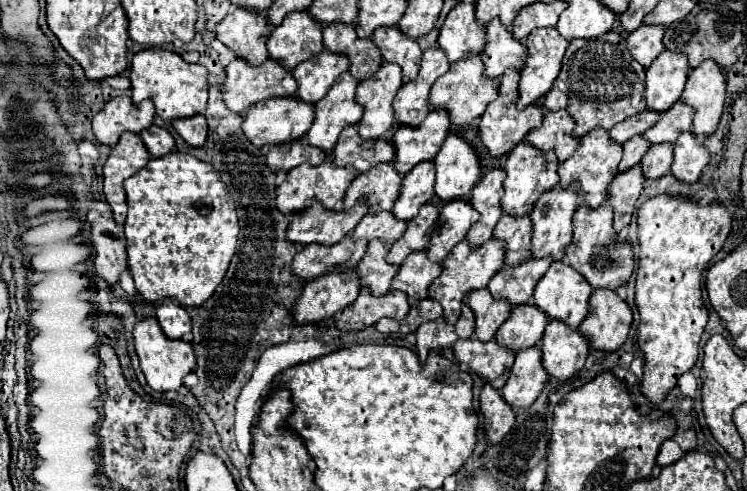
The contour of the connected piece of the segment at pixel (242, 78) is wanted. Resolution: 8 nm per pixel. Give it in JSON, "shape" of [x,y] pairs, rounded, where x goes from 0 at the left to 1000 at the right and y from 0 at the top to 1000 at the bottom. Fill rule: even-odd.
{"shape":[[[315,118],[301,143],[304,143],[304,159],[296,175],[299,204],[312,228],[320,228],[320,232],[347,204],[355,204],[363,196],[392,196],[398,187],[398,163],[392,159],[392,151],[365,118],[360,118],[349,134],[333,134],[333,126],[328,126],[325,118]]]}

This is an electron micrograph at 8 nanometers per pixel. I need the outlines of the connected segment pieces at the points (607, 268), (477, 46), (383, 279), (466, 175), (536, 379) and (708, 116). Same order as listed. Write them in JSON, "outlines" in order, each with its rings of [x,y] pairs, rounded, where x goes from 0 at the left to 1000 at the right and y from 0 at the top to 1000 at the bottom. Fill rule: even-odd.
{"outlines":[[[[813,411],[799,428],[788,428],[788,420],[778,415],[770,432],[767,460],[767,493],[756,505],[756,534],[780,558],[794,587],[826,591],[834,582],[845,566],[850,542],[847,497],[821,477],[821,428],[813,424]]],[[[614,4],[598,29],[585,90],[596,102],[601,126],[641,110],[649,98],[649,53],[639,45],[633,4]]],[[[494,493],[494,509],[478,538],[478,554],[483,562],[483,582],[494,587],[499,599],[515,599],[523,582],[523,570],[529,566],[534,542],[521,538],[515,530],[515,517],[521,513],[521,501],[515,493]]],[[[601,273],[588,314],[582,318],[585,371],[582,395],[590,407],[609,407],[628,399],[636,371],[641,371],[647,338],[639,305],[614,273]]],[[[711,705],[708,713],[692,717],[689,741],[681,754],[681,770],[671,790],[671,807],[687,831],[708,831],[724,802],[732,774],[730,749],[724,749],[724,709]]],[[[941,126],[938,134],[928,138],[914,183],[912,204],[930,220],[928,269],[954,273],[960,265],[963,240],[971,220],[973,200],[973,151],[957,126]]]]}

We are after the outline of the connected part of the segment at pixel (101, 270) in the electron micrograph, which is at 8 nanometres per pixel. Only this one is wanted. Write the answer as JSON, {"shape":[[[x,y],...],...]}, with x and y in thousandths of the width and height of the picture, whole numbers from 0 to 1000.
{"shape":[[[133,440],[122,452],[122,501],[130,558],[135,558],[146,578],[154,578],[159,558],[170,546],[165,464],[157,460],[154,448]]]}

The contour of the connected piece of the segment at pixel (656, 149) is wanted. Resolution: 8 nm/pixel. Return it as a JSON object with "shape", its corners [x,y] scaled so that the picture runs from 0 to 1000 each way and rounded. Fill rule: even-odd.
{"shape":[[[874,293],[858,326],[863,363],[882,363],[896,354],[896,338],[901,334],[901,293]]]}

